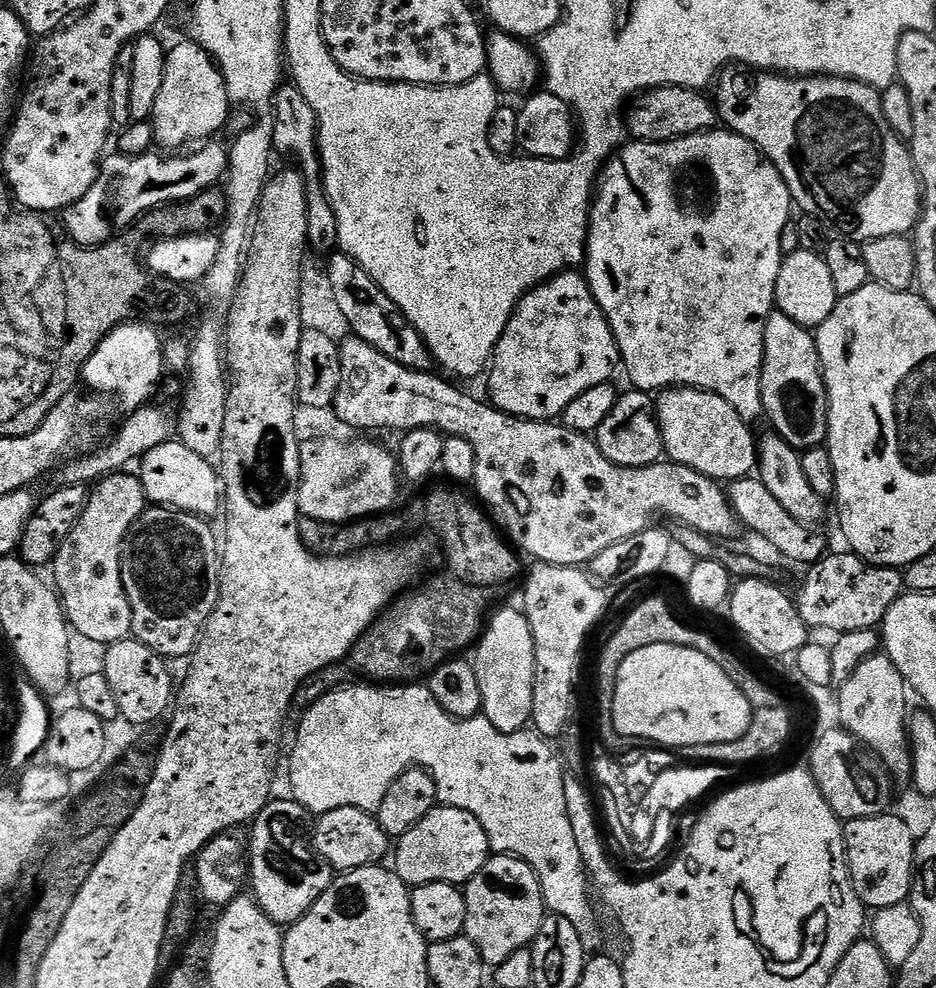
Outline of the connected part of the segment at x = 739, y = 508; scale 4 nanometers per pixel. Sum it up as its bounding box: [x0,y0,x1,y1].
[726,478,829,566]

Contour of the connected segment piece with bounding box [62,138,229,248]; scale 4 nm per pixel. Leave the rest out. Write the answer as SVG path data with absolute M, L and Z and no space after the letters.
M216 138L209 139L192 150L197 152L189 151L187 154L161 154L149 150L140 156L105 155L90 190L86 190L78 202L63 209L64 231L75 244L80 244L83 248L99 248L113 239L112 220L116 220L118 227L124 228L127 224L134 223L140 215L141 219L155 209L193 200L196 196L215 189L219 185L216 183L225 179L228 170L229 149L223 148L218 141Z

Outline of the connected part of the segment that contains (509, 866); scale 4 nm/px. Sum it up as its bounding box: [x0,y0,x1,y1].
[462,855,546,965]

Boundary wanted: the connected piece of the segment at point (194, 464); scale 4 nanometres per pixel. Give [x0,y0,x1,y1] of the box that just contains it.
[138,438,222,518]

